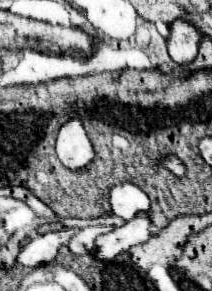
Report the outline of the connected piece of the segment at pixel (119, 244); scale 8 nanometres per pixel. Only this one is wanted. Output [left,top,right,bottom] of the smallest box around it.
[92,212,152,262]

